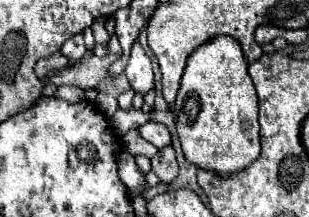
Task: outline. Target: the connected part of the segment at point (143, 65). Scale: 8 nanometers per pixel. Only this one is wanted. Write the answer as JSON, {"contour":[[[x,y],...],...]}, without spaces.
{"contour":[[[135,42],[131,48],[131,58],[129,58],[129,64],[125,68],[125,74],[129,78],[131,90],[135,90],[137,94],[147,94],[149,90],[153,90],[151,60],[145,56],[139,42]]]}

